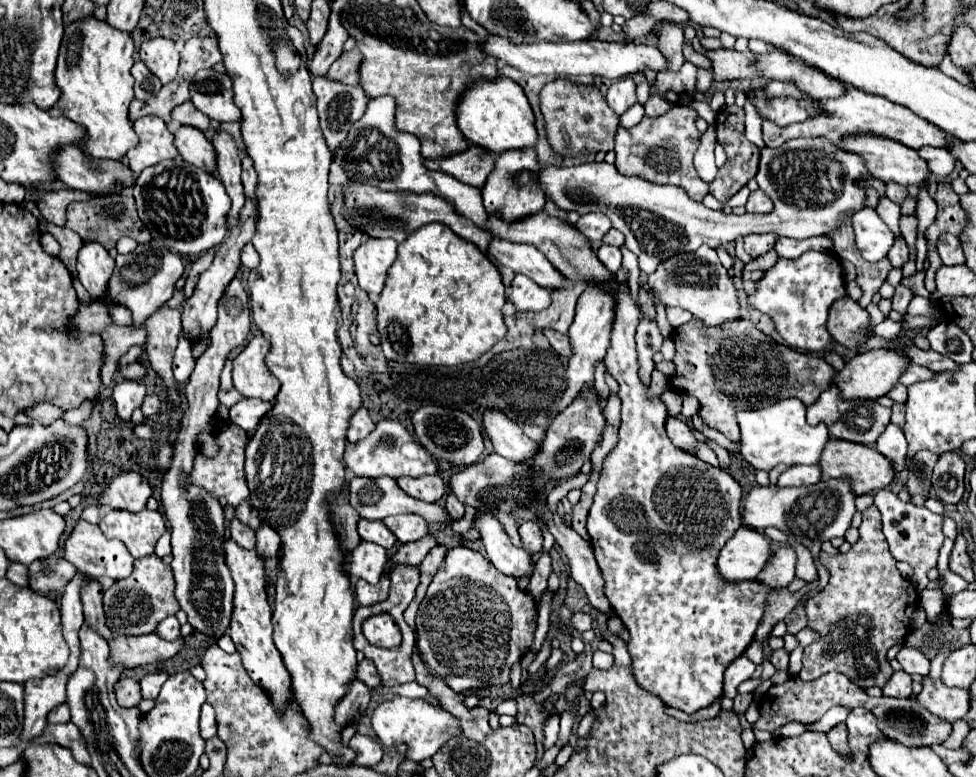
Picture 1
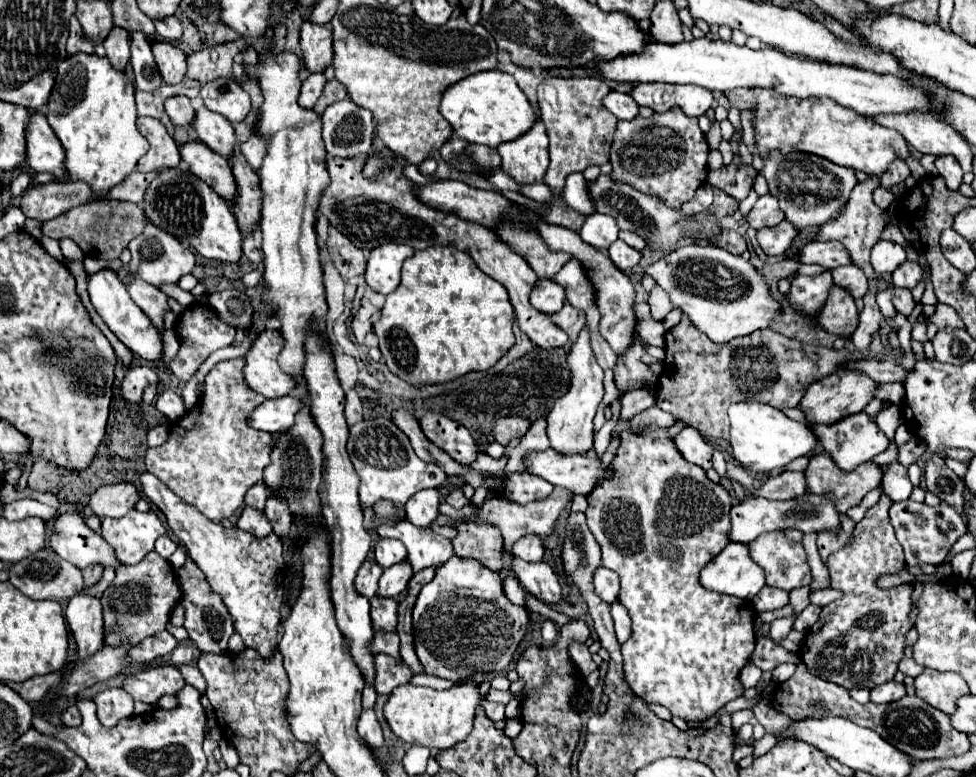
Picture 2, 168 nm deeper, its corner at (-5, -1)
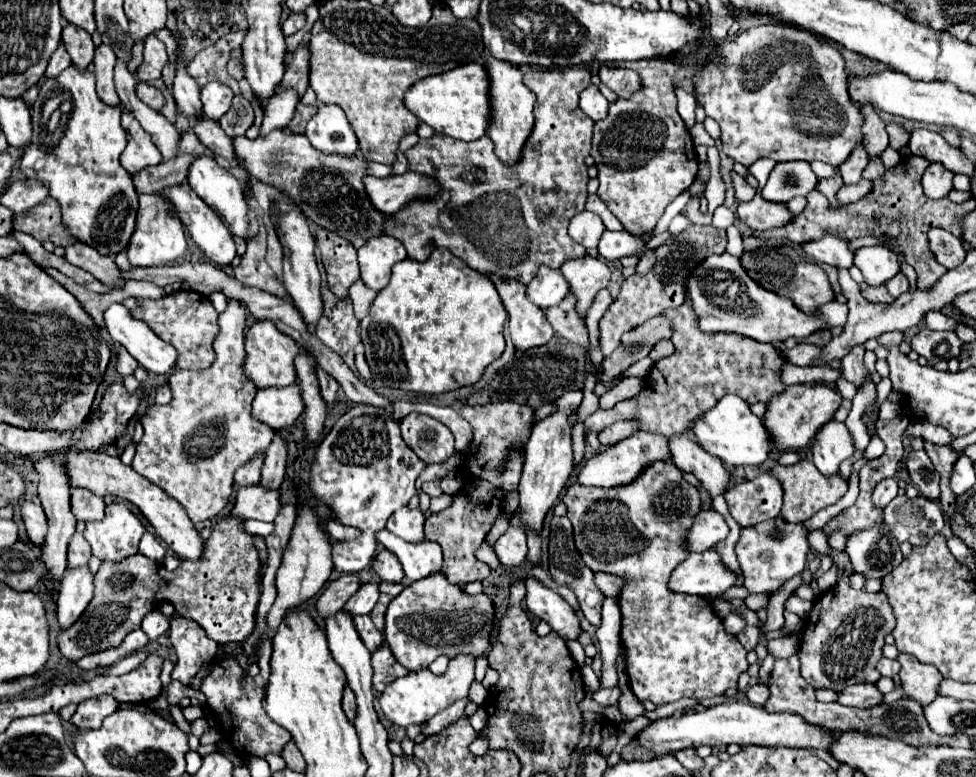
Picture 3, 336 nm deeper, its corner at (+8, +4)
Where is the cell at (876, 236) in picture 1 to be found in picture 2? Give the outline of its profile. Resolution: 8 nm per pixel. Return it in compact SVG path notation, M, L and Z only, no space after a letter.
M877 241L871 249L871 265L873 269L881 273L893 273L899 265L903 265L907 259L907 253L901 245L895 245L891 241Z

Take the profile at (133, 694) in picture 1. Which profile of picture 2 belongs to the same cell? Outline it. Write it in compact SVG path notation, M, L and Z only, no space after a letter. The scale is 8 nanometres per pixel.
M105 689L95 699L97 717L105 727L115 727L121 719L133 715L133 697L127 691Z

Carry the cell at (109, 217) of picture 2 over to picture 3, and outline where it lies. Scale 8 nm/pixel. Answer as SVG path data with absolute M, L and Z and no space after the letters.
M46 198L32 210L14 216L14 230L26 232L40 242L52 242L54 246L70 246L78 242L72 234L68 234L68 226L62 222L60 204L54 198Z

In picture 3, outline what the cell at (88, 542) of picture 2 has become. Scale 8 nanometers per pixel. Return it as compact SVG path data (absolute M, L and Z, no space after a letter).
M24 502L22 504L22 518L26 524L26 532L36 546L44 544L44 534L48 532L48 518L40 504Z

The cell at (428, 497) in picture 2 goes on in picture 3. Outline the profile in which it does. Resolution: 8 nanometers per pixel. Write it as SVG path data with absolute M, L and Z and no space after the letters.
M406 504L396 510L396 514L392 514L386 528L408 542L420 542L424 538L424 512Z

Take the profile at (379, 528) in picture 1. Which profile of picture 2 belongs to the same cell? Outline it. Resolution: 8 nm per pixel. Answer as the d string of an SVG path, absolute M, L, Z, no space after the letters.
M377 539L377 545L375 545L375 559L377 563L387 569L391 565L397 565L401 561L407 559L407 551L405 551L405 545L403 543L397 543L393 539Z

